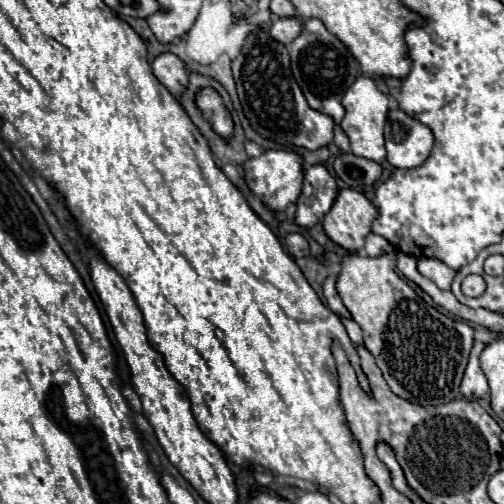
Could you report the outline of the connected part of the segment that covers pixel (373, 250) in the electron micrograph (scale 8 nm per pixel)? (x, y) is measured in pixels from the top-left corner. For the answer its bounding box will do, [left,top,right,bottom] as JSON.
[364,234,396,258]

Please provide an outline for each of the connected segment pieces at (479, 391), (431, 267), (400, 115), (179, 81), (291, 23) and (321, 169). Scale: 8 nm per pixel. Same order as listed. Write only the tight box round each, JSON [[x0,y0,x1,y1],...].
[[460,342,488,398],[418,258,456,290],[384,110,434,168],[152,52,188,94],[270,16,304,46],[296,166,338,228]]

